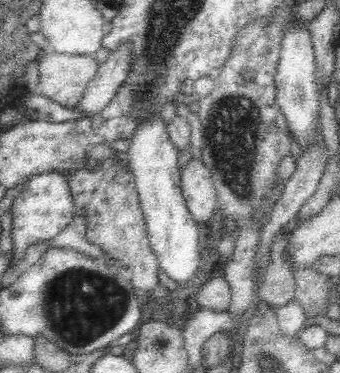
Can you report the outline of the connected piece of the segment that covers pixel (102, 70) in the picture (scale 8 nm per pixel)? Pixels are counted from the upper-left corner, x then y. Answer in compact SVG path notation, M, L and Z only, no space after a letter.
M131 42L120 44L114 52L109 52L109 57L99 64L93 80L88 83L82 98L74 106L81 112L81 116L98 114L112 100L128 74L131 60Z

